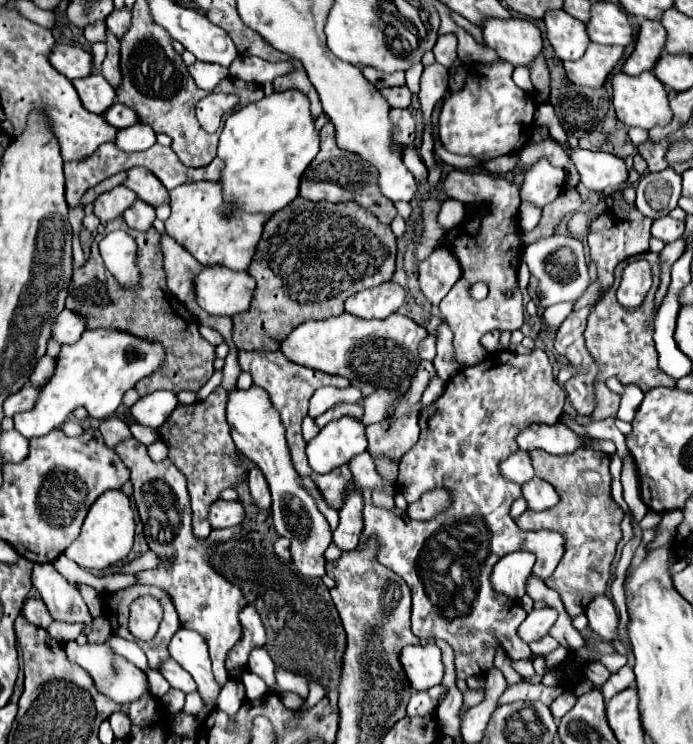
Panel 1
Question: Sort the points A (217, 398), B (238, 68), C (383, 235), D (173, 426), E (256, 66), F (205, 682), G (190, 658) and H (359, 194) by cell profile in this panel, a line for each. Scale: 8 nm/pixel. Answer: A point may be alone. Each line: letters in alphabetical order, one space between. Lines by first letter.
A D
B E
C
F G
H

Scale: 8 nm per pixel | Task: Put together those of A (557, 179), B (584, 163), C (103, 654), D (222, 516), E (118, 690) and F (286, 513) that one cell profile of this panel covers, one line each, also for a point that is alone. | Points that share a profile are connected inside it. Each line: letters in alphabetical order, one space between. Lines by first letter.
A
B
C E
D
F

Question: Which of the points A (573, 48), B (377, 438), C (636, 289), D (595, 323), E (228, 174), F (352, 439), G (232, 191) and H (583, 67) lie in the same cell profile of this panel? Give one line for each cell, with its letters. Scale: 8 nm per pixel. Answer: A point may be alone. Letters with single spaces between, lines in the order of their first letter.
A
B
C
D
E G
F
H

